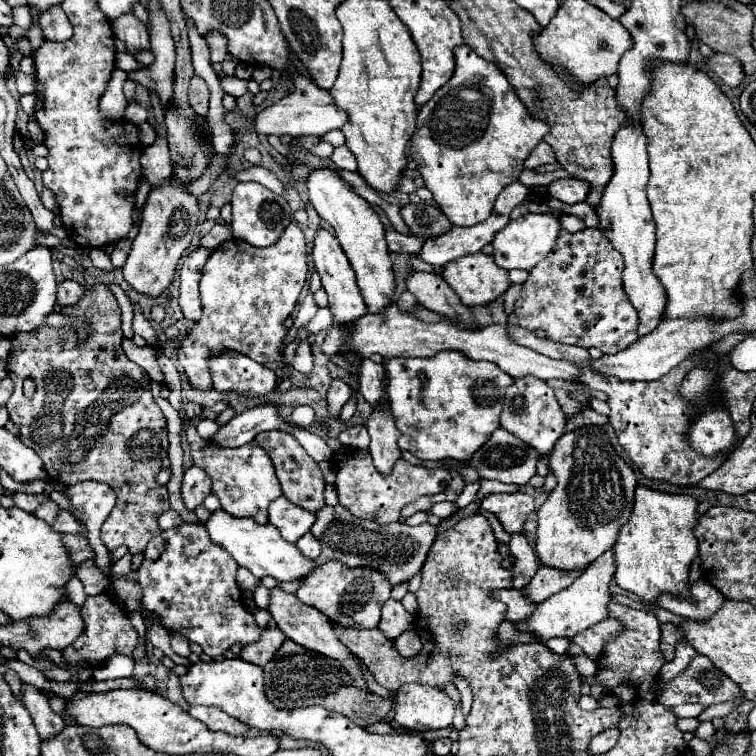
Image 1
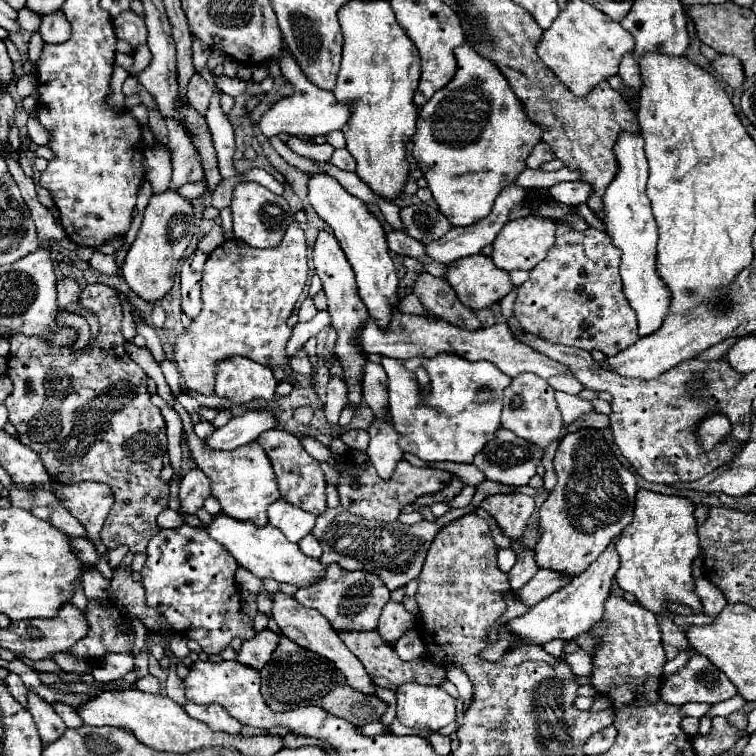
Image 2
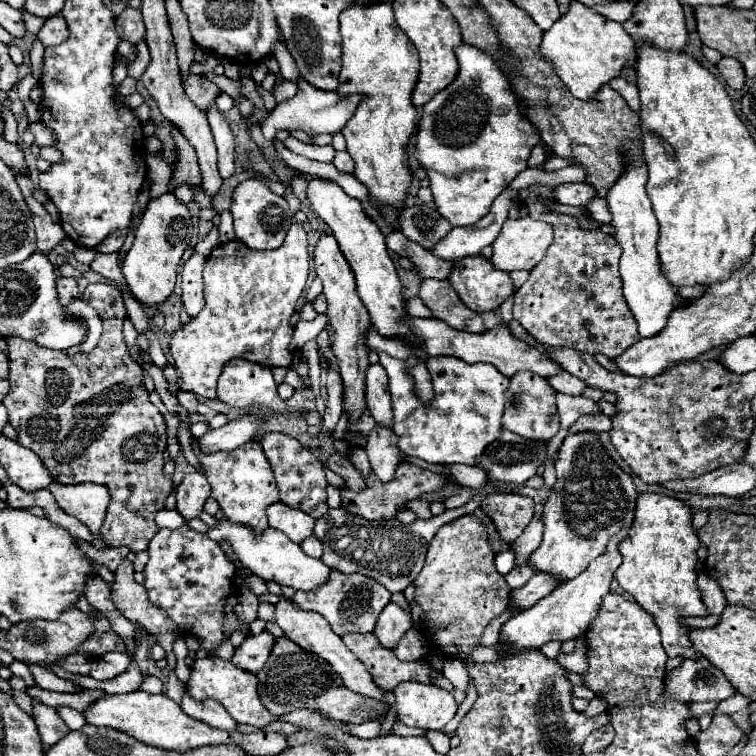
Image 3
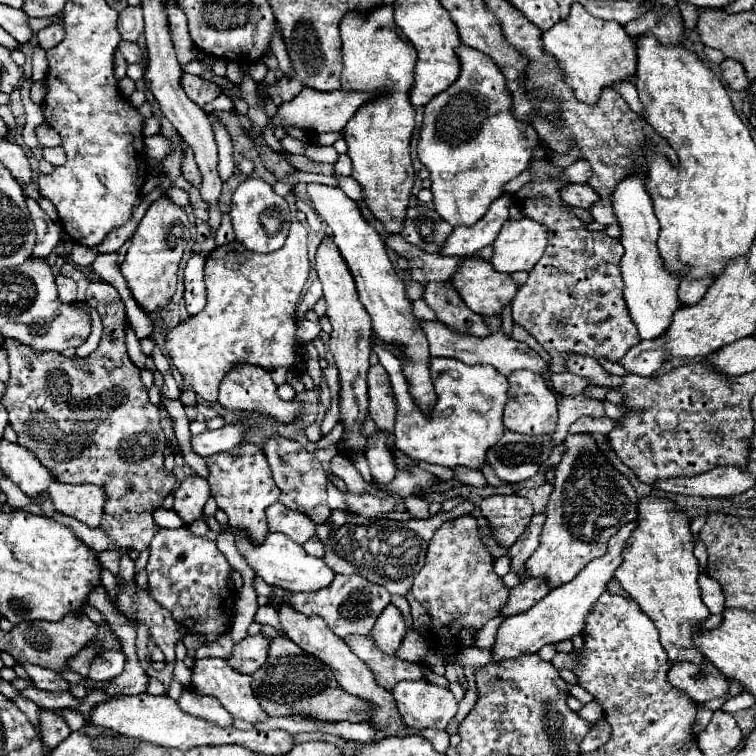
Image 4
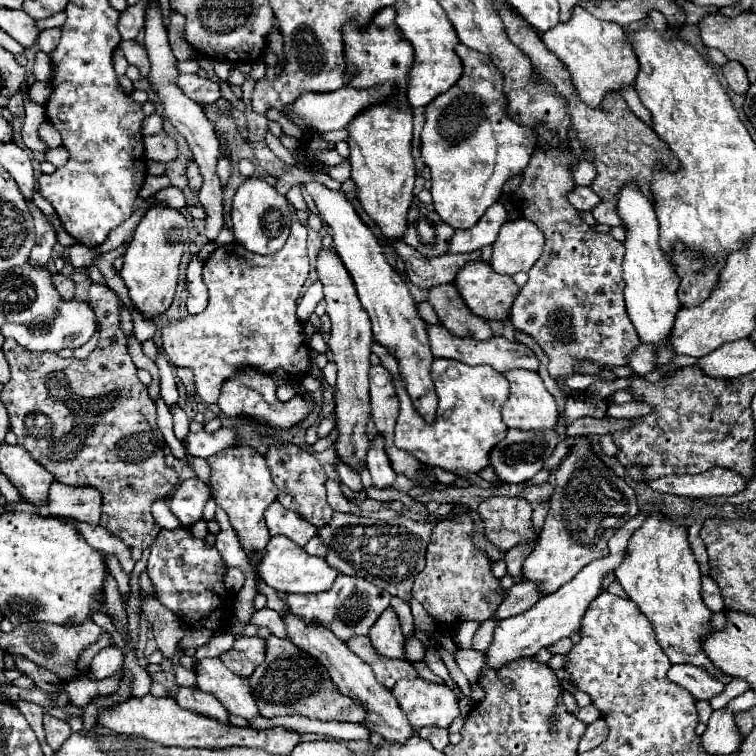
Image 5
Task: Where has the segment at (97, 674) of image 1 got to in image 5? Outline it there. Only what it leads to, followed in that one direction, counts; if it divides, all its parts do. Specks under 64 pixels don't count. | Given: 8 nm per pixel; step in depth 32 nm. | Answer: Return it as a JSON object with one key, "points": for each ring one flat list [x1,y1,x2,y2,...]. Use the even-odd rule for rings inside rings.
{"points":[[116,646,104,648,92,660,92,664,88,668,88,676,96,678,96,680,104,680,104,678,120,672,122,664,124,664,124,654,120,652,120,648,116,648]]}

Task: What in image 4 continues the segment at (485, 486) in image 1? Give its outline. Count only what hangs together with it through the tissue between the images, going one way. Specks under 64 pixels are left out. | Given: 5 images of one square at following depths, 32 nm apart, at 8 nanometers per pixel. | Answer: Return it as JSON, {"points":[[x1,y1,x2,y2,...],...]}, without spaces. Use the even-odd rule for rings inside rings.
{"points":[[466,500,450,512,440,512,436,516,430,516,428,520,410,520,410,522,398,522,386,518,368,520,352,512,332,510,326,522,316,524,316,536,322,540,326,550,322,560,338,574,360,574,380,586,386,586,390,594,406,596,408,588,414,582,414,576,424,566,428,544,434,532,440,528,440,524,470,514,474,508,476,506]]}

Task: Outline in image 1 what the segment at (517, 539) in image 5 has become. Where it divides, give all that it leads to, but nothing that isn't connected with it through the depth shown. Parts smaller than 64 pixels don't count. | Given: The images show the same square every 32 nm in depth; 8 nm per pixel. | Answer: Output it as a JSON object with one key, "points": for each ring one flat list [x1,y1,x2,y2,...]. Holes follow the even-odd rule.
{"points":[[514,492,514,494,488,494,482,500,482,508,496,514,502,526,514,534,522,532,526,516,534,510,534,500,526,492]]}

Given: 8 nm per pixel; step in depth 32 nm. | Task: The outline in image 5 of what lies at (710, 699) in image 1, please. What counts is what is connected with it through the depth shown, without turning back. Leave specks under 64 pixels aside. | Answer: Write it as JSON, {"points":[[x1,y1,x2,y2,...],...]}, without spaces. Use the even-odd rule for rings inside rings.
{"points":[[674,664,668,670,668,678,674,684,686,688,694,696,694,700,710,700,726,690,724,682,712,676,706,668,694,664]]}

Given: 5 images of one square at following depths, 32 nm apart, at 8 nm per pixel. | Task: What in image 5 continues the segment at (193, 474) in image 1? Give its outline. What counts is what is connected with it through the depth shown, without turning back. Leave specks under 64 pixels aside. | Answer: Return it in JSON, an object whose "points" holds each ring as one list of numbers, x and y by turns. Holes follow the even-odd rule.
{"points":[[194,476,194,478,184,480,176,488,170,510,176,514,176,518,180,518,182,528,188,528,202,518,202,510,208,498,210,498,208,484]]}

